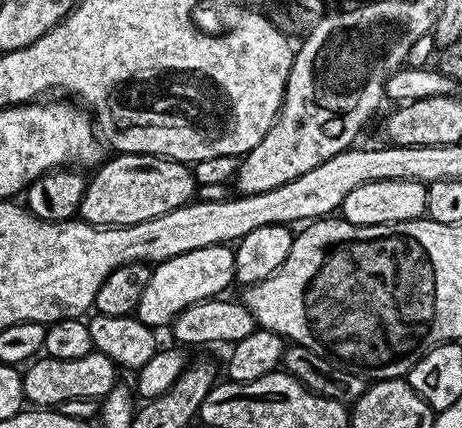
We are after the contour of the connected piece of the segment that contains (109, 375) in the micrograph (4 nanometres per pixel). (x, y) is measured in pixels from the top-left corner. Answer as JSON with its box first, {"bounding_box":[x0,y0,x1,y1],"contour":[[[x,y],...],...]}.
{"bounding_box":[22,350,119,408],"contour":[[[92,350],[79,359],[63,360],[48,356],[34,359],[22,373],[26,401],[37,408],[57,408],[71,399],[102,399],[116,386],[119,375],[109,357]]]}

